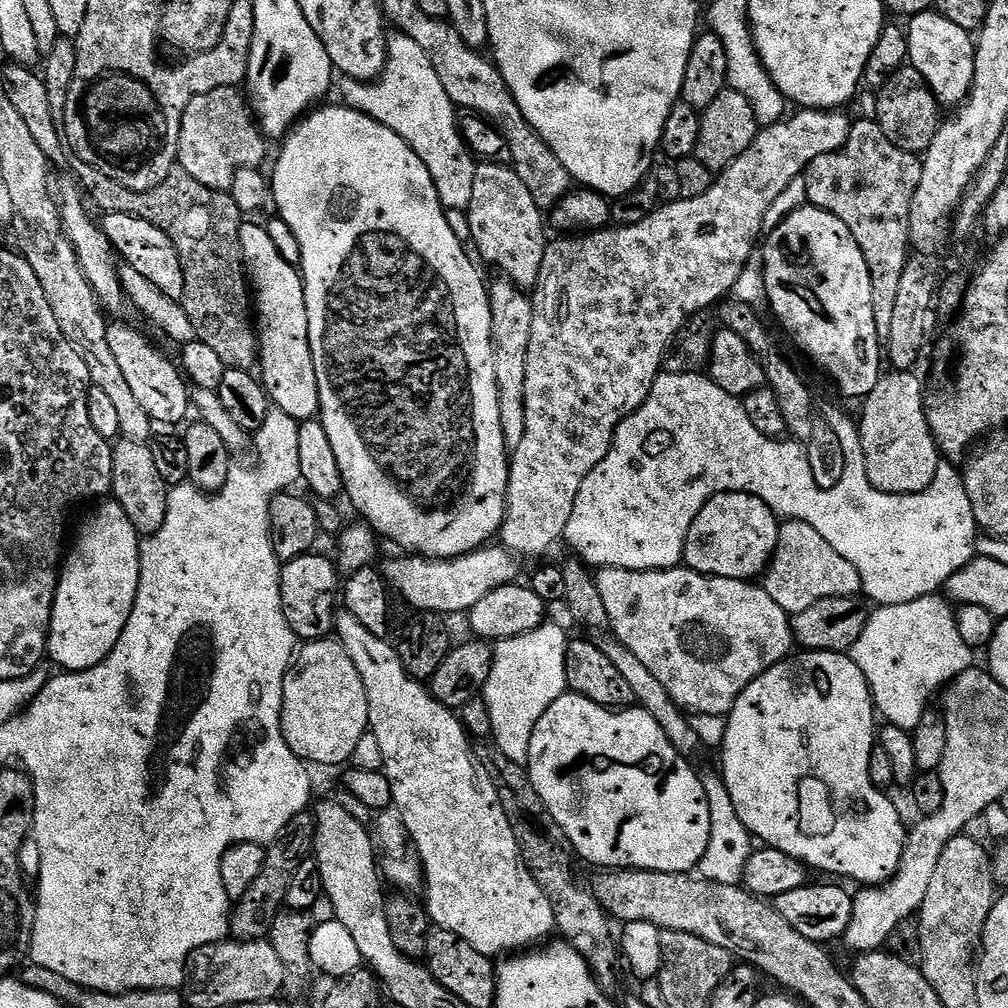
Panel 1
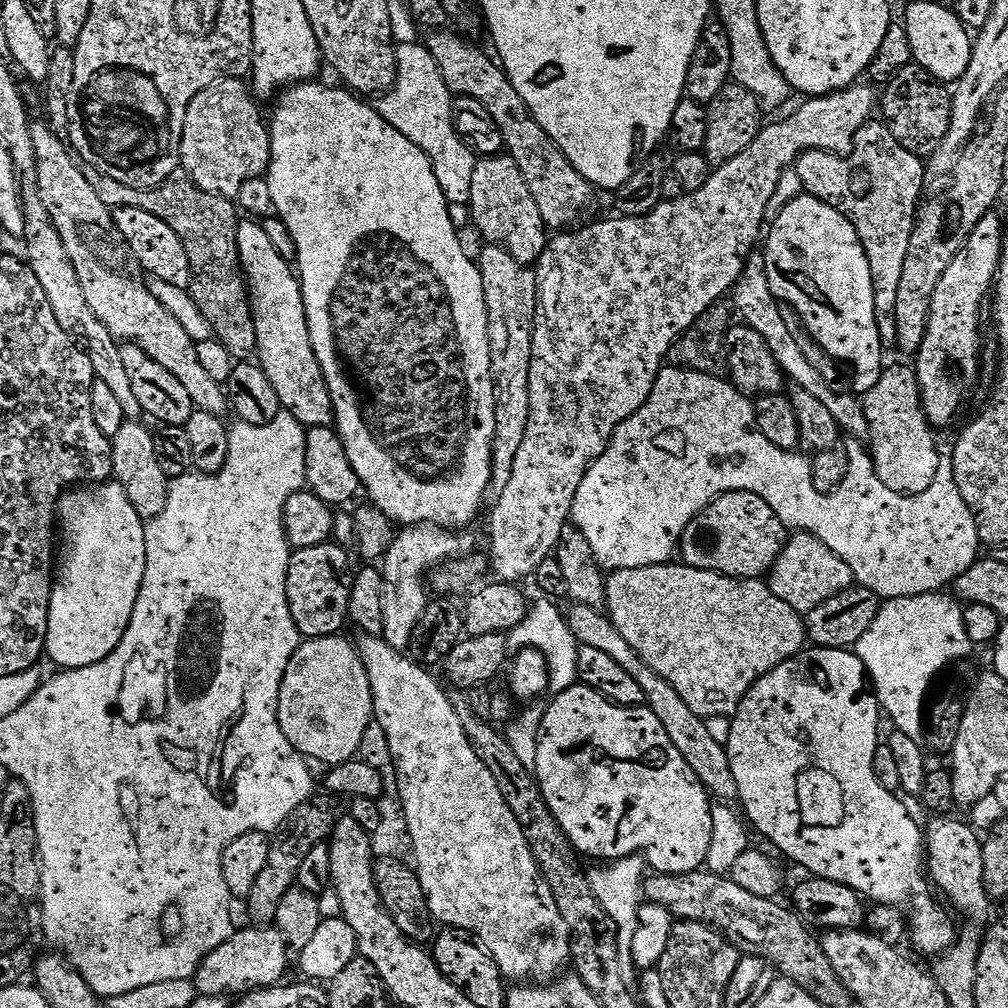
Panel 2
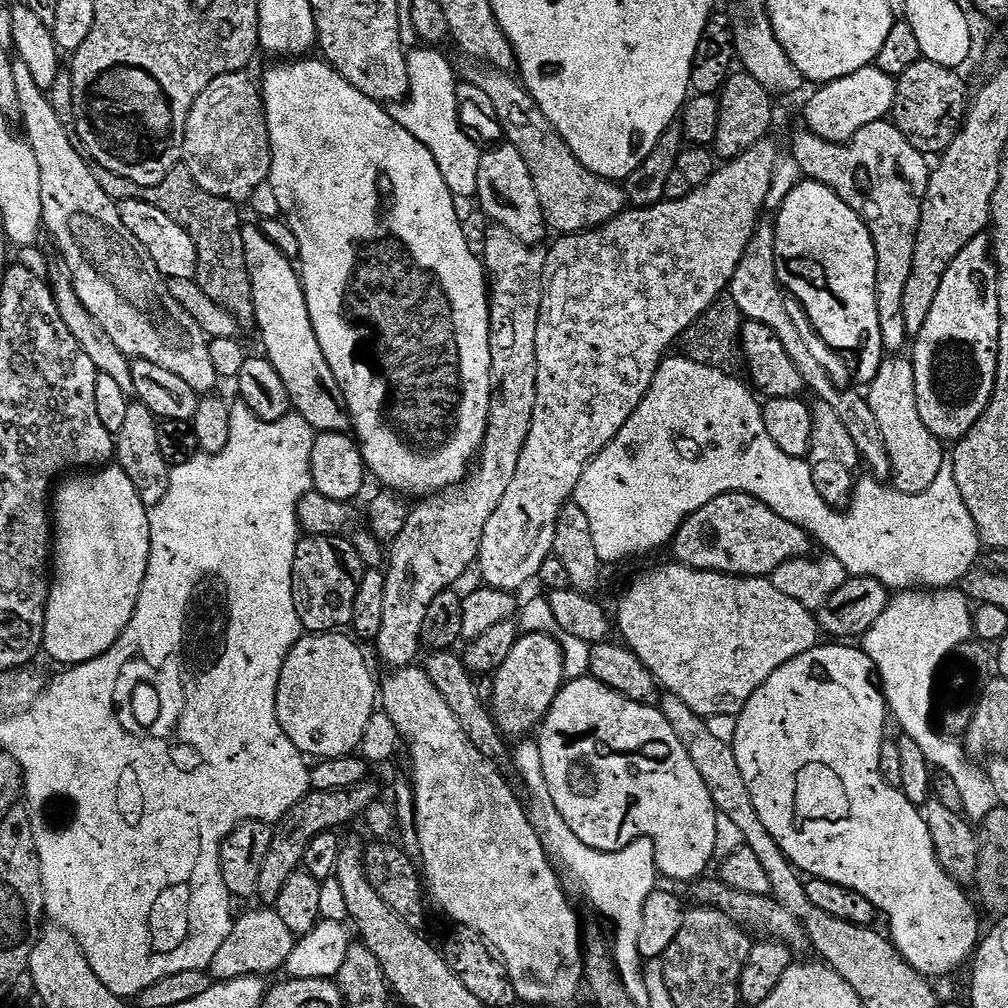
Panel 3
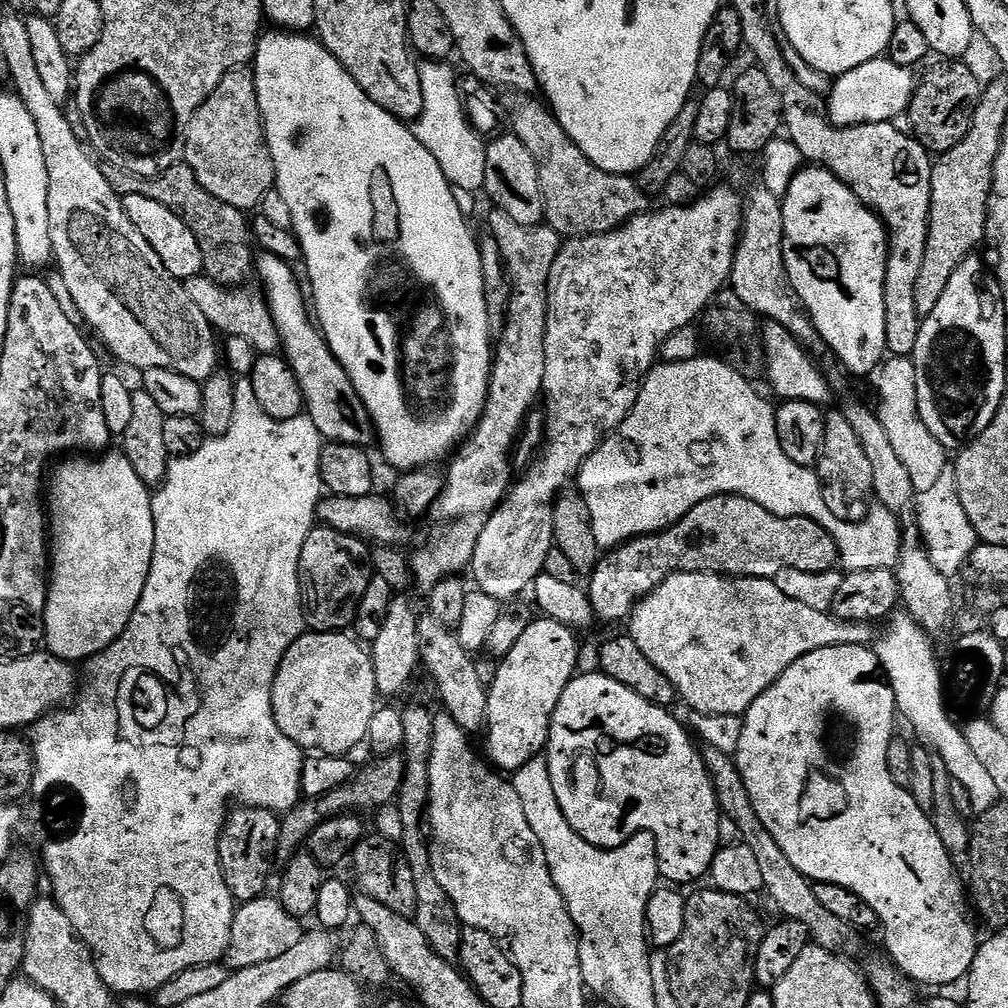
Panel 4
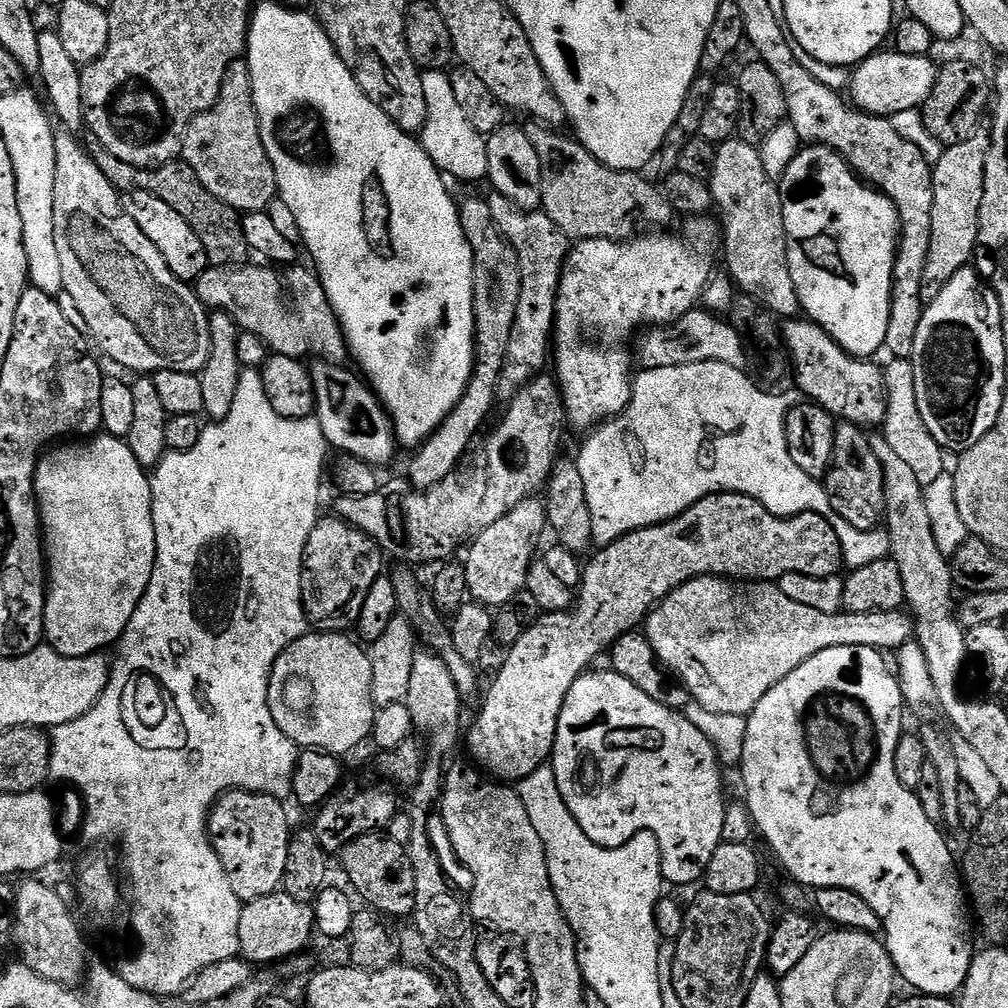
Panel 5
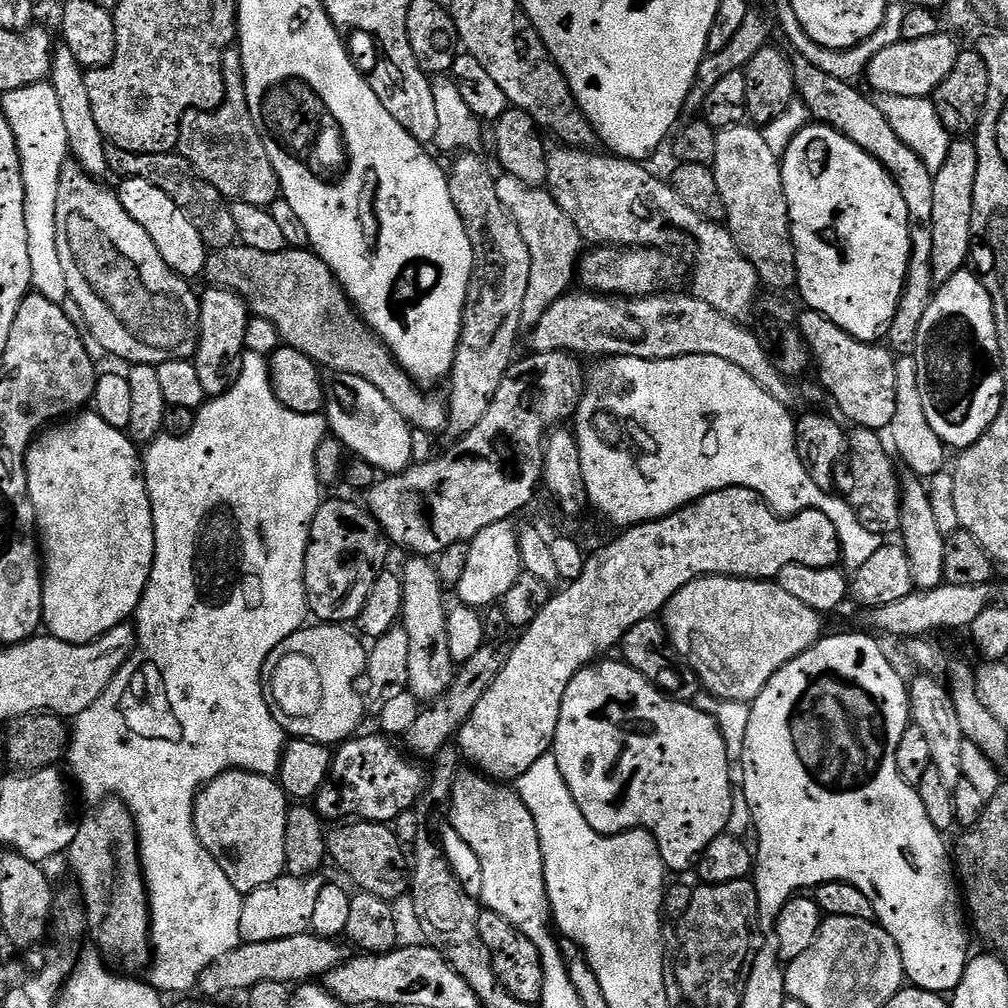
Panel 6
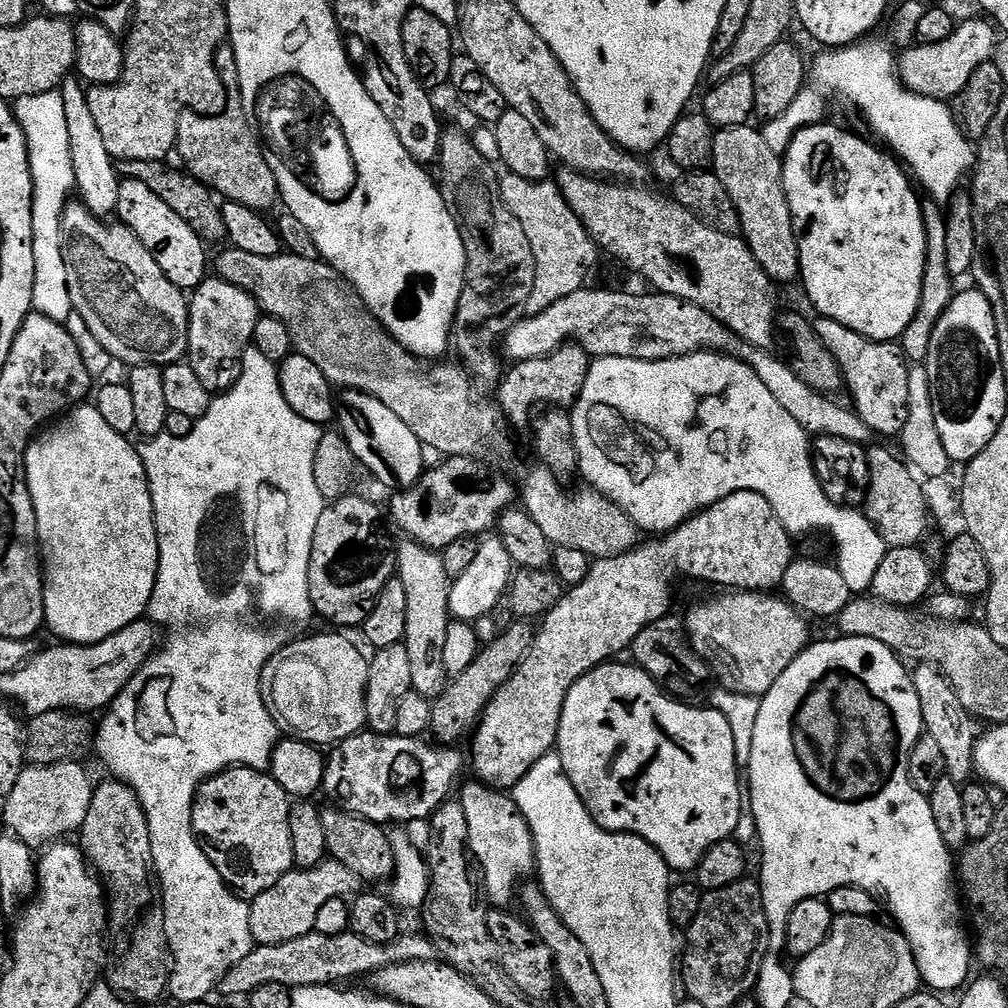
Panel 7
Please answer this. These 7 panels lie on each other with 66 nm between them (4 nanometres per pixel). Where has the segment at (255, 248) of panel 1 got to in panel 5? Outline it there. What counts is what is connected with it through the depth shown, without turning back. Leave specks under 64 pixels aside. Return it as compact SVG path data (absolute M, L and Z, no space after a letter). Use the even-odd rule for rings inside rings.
M327 362L313 364L316 365L311 365L310 371L316 395L314 420L320 423L321 434L337 448L337 453L356 456L373 466L390 463L398 441L391 419L376 393L355 371L347 372L347 367Z

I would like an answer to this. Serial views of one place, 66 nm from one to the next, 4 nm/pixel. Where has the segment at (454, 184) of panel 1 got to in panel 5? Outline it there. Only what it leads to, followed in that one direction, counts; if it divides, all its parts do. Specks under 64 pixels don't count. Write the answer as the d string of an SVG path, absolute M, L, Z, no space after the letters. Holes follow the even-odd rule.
M447 71L424 72L422 75L422 94L426 94L428 117L424 123L423 132L419 133L418 140L445 177L451 178L453 176L456 180L483 181L488 174L488 142L485 133L480 133L472 125L474 123L473 117L466 111L461 97L458 95L458 88L452 85L452 80L448 75Z

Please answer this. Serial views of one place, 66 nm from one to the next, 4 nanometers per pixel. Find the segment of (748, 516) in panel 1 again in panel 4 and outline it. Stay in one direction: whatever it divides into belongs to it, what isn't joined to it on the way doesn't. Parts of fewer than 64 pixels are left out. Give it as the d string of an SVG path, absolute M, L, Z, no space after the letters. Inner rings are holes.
M715 496L691 508L677 524L670 525L663 532L637 536L635 540L601 555L599 564L587 581L586 591L596 611L597 621L627 621L632 609L675 572L714 572L718 576L733 578L774 578L787 568L831 572L839 564L838 546L818 522L801 516L770 514L770 510L758 506L758 502L750 502L744 496Z

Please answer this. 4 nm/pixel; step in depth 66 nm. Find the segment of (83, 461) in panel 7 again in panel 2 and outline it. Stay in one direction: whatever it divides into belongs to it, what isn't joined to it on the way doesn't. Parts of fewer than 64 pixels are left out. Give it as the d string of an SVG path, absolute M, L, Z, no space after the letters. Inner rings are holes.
M105 482L91 486L80 486L75 490L65 491L58 505L58 563L54 568L52 581L52 597L48 611L48 643L46 645L47 659L52 659L57 669L85 668L102 662L122 642L122 634L126 634L126 626L130 626L130 618L134 614L134 602L138 602L138 594L142 590L142 578L146 574L146 534L144 533L145 521L134 510L133 503L126 496L126 490L115 482Z

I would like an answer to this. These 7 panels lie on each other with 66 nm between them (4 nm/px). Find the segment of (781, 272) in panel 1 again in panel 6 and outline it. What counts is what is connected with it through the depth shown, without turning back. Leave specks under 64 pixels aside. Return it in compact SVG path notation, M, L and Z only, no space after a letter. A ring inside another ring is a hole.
M805 126L801 129L793 138L789 150L784 153L780 169L782 170L782 186L786 190L788 217L792 223L792 245L796 251L794 284L795 287L800 287L801 298L808 303L807 307L811 311L825 316L831 324L836 324L846 335L854 337L860 343L872 346L880 342L876 340L883 341L891 331L896 312L900 309L900 299L904 296L904 284L908 281L908 263L912 253L913 225L908 218L908 207L906 198L902 198L902 190L896 185L896 180L875 159L854 146L840 132L827 126Z

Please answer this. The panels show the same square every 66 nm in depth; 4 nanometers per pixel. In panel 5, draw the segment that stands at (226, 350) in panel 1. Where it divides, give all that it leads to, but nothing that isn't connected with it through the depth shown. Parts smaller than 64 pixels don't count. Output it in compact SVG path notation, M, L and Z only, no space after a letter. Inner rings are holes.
M103 150L97 151L94 156L98 170L102 170L102 174L106 174L106 178L116 187L116 191L123 194L125 192L149 192L158 198L162 198L162 202L166 202L166 206L170 206L174 210L178 210L178 214L182 214L182 218L186 218L188 225L194 230L194 234L198 234L198 238L202 242L202 246L208 255L209 265L218 268L231 268L240 266L245 263L246 258L249 259L248 243L246 242L246 234L244 233L244 221L241 213L235 208L226 206L226 202L222 202L218 198L214 198L214 194L210 194L210 190L206 190L198 182L198 174L194 174L192 167L183 162L173 162L164 164L160 168L135 168L130 166L130 162L122 162L122 158L114 158L114 154Z

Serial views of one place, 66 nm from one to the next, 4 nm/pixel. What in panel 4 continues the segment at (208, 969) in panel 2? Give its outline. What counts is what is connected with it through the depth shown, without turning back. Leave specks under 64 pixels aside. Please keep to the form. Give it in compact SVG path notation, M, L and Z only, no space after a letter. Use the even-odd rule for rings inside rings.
M265 894L259 900L240 904L232 914L230 946L222 953L222 960L229 969L235 970L246 966L258 966L258 962L270 962L270 958L279 958L291 950L304 936L305 925L301 917L290 914L282 907L279 899Z

